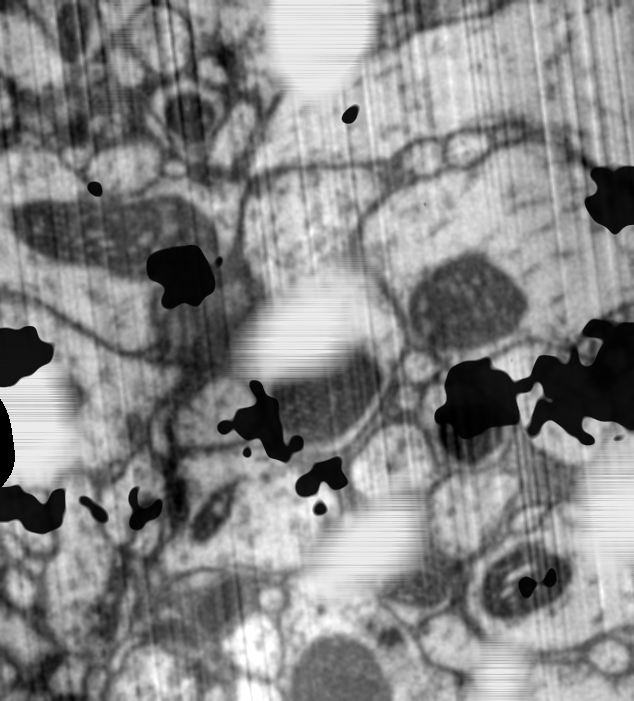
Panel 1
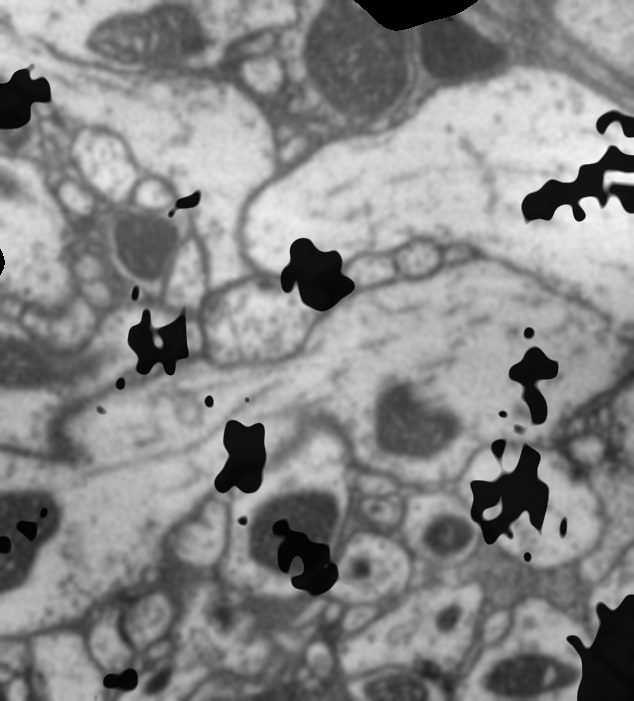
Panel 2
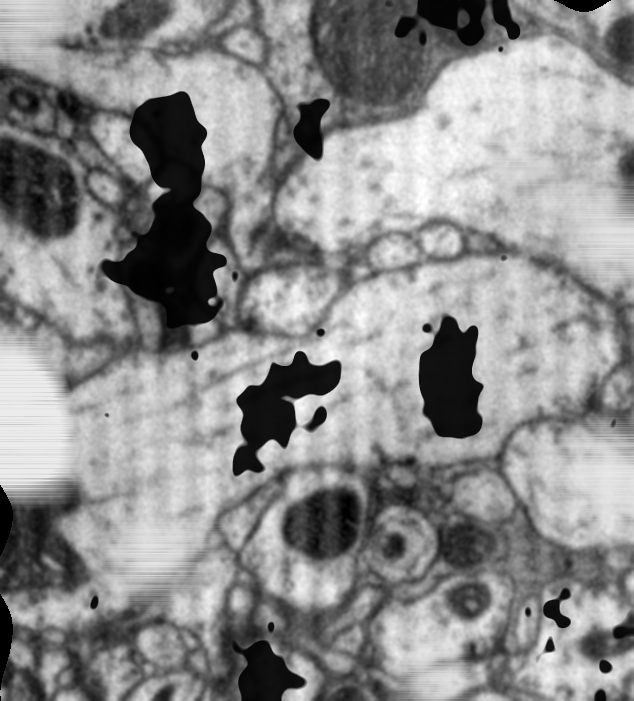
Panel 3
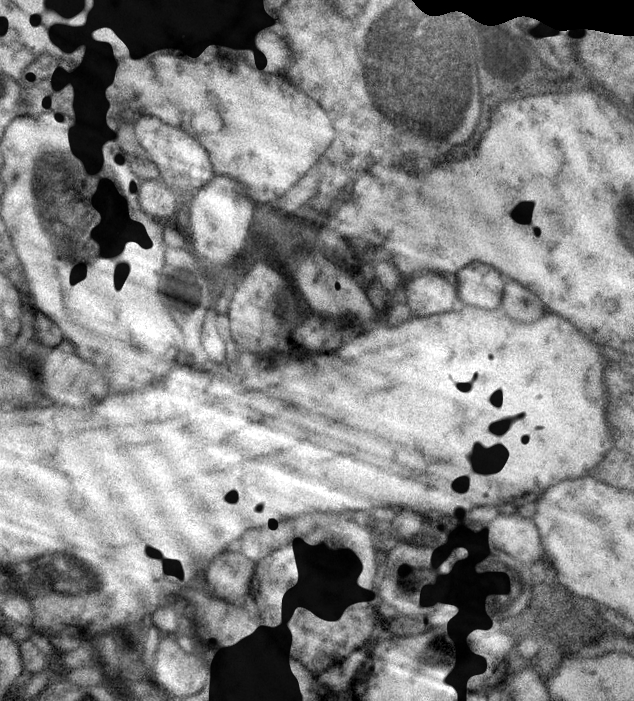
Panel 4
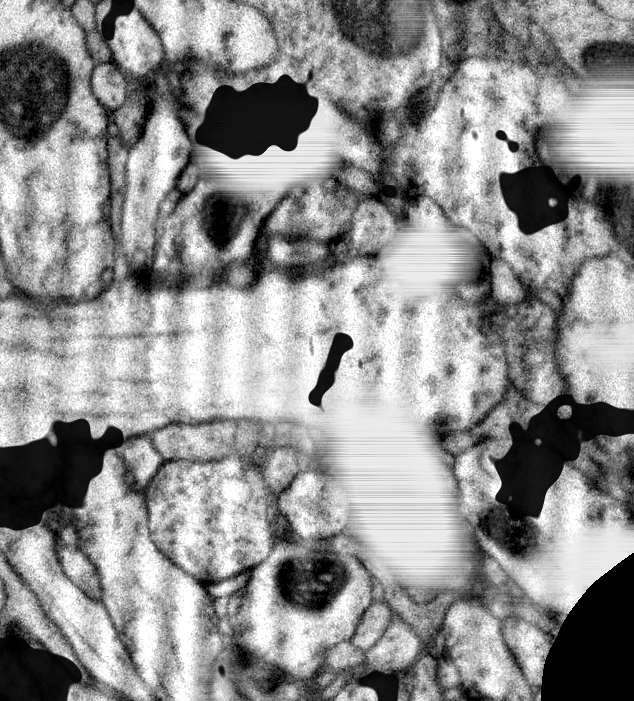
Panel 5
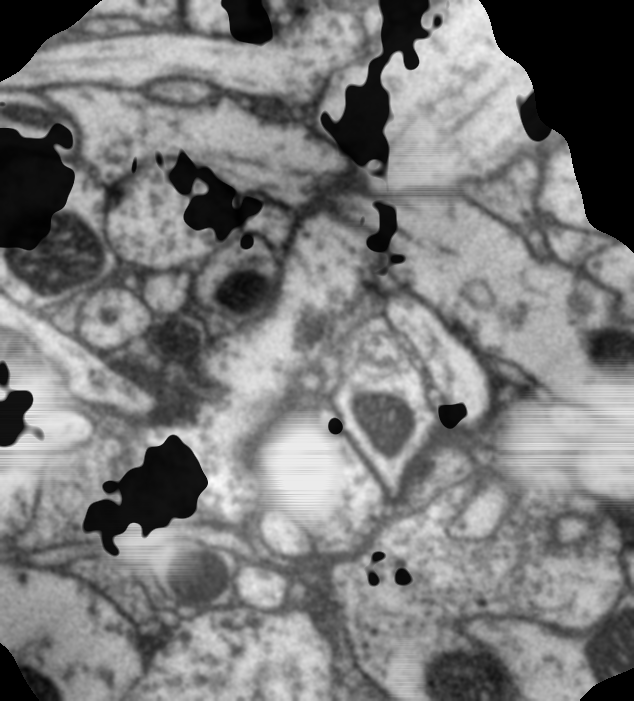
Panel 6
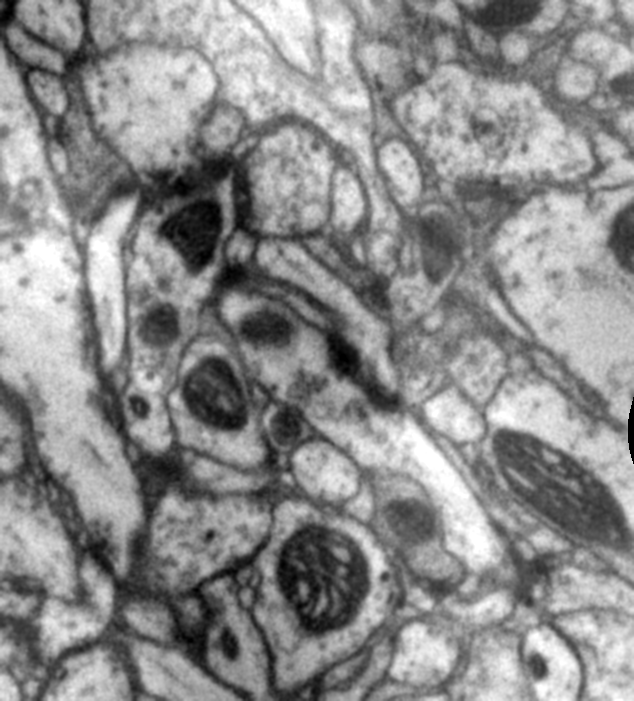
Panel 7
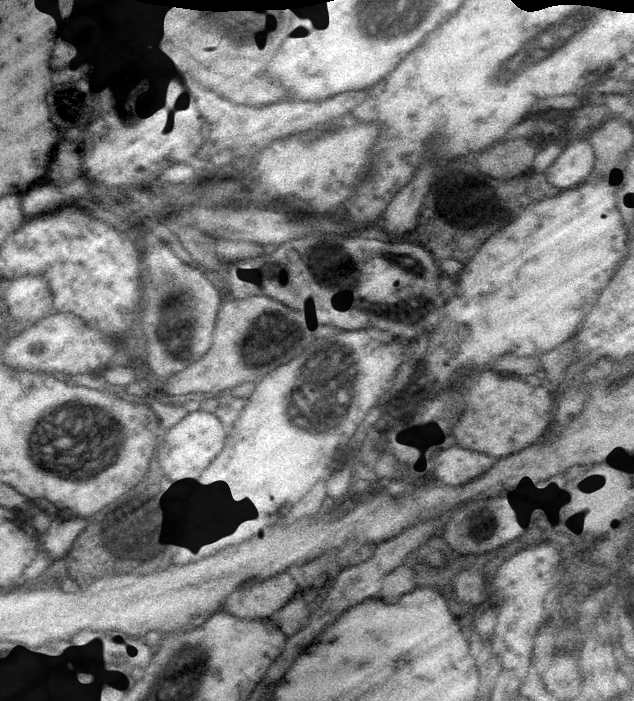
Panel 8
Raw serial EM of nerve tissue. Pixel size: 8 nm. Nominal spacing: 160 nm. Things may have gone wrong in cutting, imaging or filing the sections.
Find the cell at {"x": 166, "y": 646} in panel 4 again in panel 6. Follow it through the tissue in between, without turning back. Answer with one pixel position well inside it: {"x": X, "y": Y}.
{"x": 188, "y": 91}

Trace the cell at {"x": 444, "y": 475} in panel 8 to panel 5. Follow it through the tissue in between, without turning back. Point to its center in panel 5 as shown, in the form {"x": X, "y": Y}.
{"x": 374, "y": 225}

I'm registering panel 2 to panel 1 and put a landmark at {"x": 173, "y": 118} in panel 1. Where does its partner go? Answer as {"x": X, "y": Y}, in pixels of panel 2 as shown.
{"x": 124, "y": 243}

